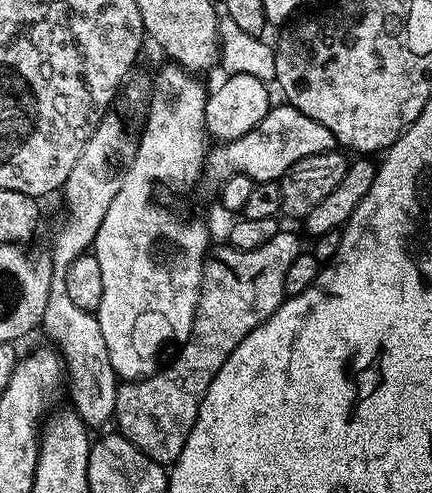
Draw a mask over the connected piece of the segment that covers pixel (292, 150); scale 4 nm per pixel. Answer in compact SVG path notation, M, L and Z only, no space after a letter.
M288 105L280 106L270 106L269 115L263 117L261 124L251 133L247 133L230 143L217 143L214 146L214 151L212 148L205 160L204 178L223 181L232 175L246 175L251 177L254 183L271 183L280 180L281 176L287 173L287 169L291 169L291 165L295 165L295 161L303 161L303 157L311 157L315 153L331 151L338 146L337 138L331 133L331 129L319 125L319 121L307 117L307 113L303 113L299 109Z

